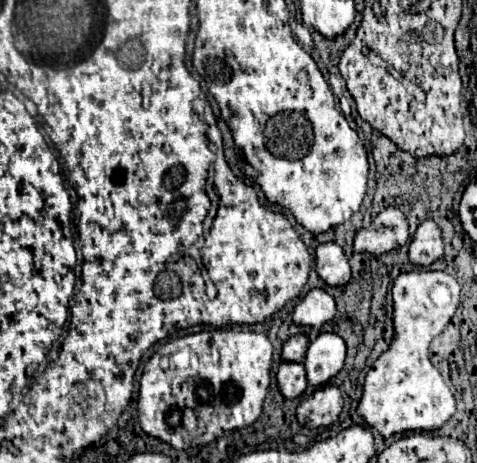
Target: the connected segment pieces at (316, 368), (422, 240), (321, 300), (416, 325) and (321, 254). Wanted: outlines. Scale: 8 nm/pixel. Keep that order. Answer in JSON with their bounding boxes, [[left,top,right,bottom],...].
[[306,332,346,386],[408,220,444,266],[294,288,336,328],[358,272,460,438],[316,242,350,286]]

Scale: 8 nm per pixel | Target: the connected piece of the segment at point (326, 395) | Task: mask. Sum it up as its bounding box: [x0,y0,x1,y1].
[296,384,344,428]

